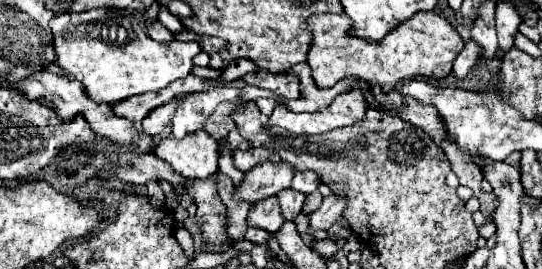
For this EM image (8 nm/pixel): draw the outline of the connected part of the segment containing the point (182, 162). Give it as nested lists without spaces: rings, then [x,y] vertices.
[[[196,131],[176,141],[172,135],[162,139],[156,155],[172,165],[172,169],[186,179],[206,179],[218,173],[218,141],[206,131]]]

